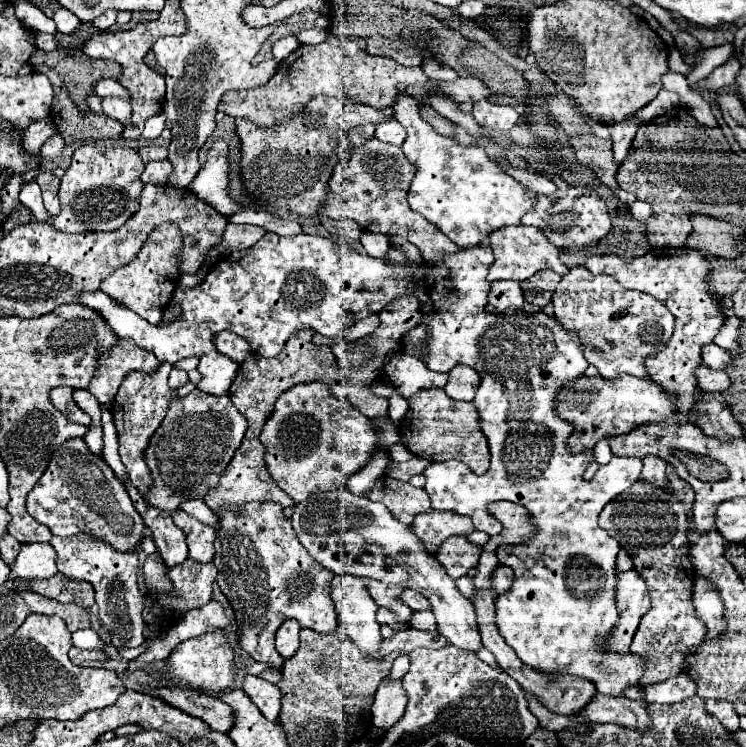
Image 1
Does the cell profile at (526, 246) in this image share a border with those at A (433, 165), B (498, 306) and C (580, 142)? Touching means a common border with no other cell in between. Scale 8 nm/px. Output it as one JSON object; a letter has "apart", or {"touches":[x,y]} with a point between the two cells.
{"A":{"touches":[503,227]},"B":{"touches":[507,279]},"C":"apart"}

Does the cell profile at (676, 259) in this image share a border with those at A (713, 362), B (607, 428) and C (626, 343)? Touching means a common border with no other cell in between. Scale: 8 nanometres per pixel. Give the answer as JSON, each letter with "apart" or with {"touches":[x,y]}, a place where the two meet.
{"A":{"touches":[701,349]},"B":{"touches":[664,392]},"C":{"touches":[639,291]}}

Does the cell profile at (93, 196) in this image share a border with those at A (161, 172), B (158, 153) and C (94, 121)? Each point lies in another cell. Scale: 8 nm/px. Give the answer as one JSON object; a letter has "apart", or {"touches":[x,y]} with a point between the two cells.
{"A":{"touches":[141,173]},"B":{"touches":[140,157]},"C":{"touches":[86,142]}}

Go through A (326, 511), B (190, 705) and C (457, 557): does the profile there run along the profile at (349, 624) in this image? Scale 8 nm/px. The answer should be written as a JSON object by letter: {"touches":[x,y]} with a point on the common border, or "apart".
{"A":{"touches":[352,575]},"B":"apart","C":"apart"}

